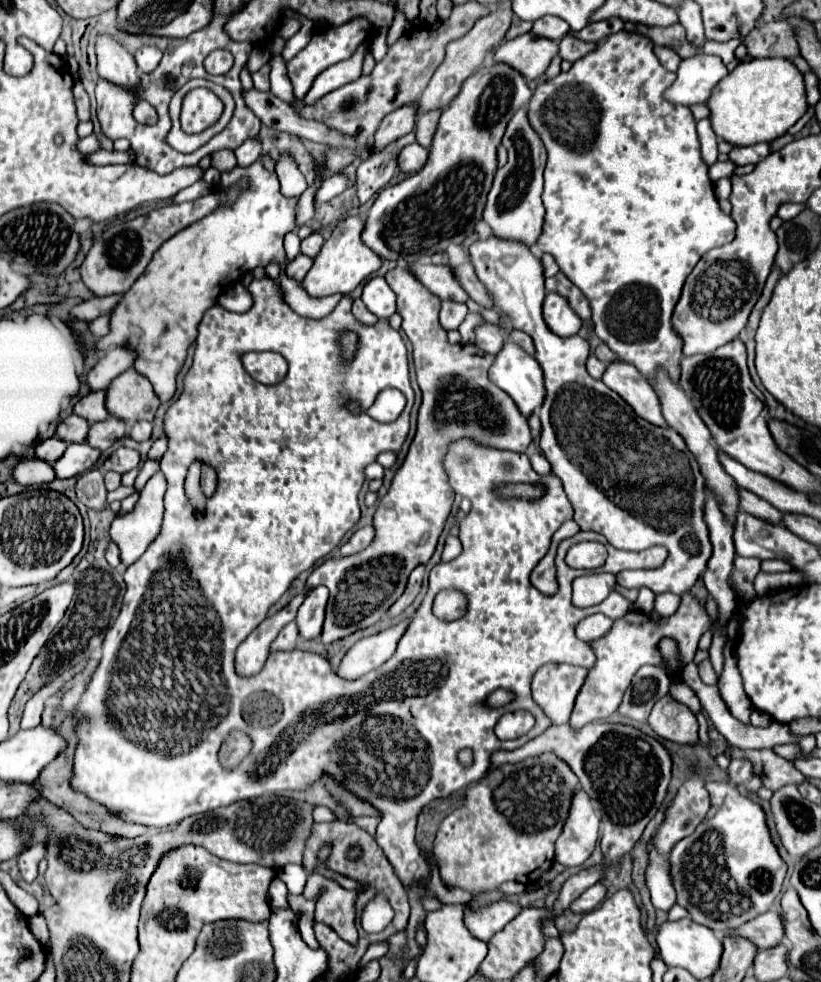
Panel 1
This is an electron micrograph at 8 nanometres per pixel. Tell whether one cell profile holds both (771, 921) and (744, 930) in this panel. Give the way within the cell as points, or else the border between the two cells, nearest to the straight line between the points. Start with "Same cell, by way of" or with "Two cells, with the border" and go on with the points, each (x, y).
Same cell, by way of (757, 923)

